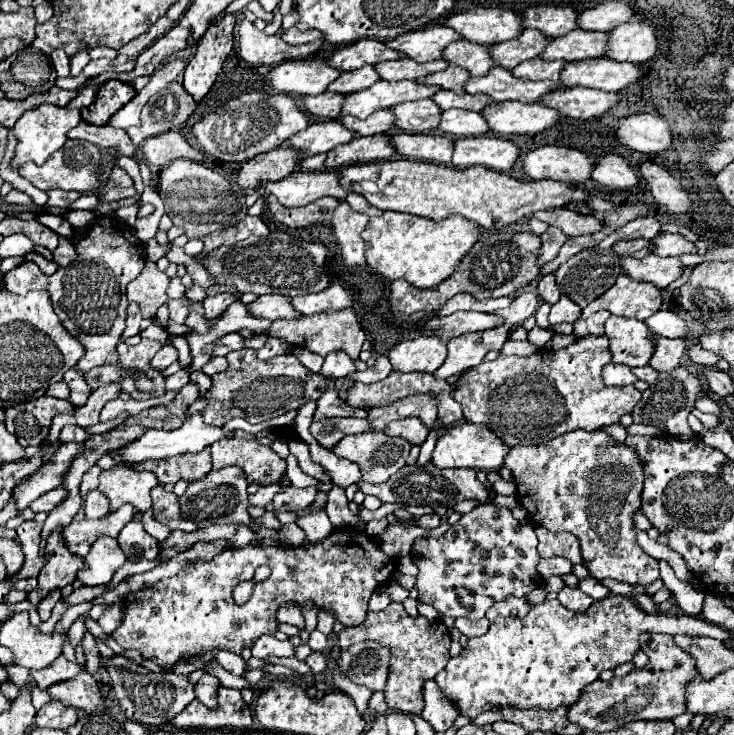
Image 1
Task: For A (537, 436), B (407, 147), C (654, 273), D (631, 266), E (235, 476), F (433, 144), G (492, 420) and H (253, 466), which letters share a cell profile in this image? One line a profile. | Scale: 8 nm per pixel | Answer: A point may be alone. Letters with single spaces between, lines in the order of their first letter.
A G
B F
C D
E
H

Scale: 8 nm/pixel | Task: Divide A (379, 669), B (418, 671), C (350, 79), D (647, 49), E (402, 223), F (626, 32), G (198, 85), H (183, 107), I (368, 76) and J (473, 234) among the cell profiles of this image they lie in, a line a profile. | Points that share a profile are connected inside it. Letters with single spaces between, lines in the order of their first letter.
A
B
C I
D F
E J
G
H

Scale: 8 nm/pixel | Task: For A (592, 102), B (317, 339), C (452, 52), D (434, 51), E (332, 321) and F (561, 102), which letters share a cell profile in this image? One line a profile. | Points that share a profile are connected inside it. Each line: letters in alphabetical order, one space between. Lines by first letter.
A F
B E
C
D

